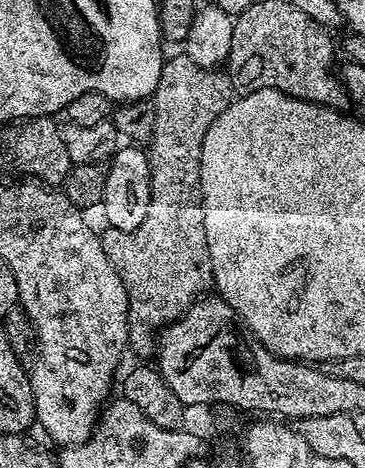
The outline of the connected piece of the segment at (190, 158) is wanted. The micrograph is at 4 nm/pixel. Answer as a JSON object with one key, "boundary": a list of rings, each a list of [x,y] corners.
{"boundary":[[[185,54],[165,61],[160,70],[160,82],[152,97],[154,133],[148,145],[150,157],[150,201],[144,222],[131,232],[121,232],[107,227],[101,233],[104,254],[112,262],[130,303],[129,347],[138,358],[150,358],[156,352],[156,333],[188,311],[199,298],[214,288],[214,271],[208,254],[208,238],[204,234],[202,209],[202,183],[200,182],[200,150],[208,126],[230,105],[232,85],[230,77],[222,70],[207,70],[196,66]]]}

